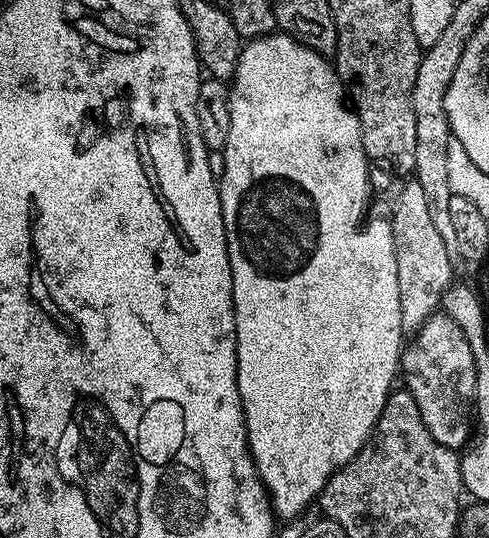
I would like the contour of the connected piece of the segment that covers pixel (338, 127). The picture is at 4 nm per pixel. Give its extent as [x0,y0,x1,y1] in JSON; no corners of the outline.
[218,34,404,522]

